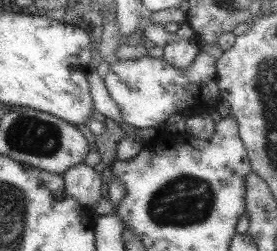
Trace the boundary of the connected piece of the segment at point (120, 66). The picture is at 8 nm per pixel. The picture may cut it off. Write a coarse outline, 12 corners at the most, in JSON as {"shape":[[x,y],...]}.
{"shape":[[221,33],[186,69],[115,62],[103,82],[126,125],[173,130],[219,104]]}

